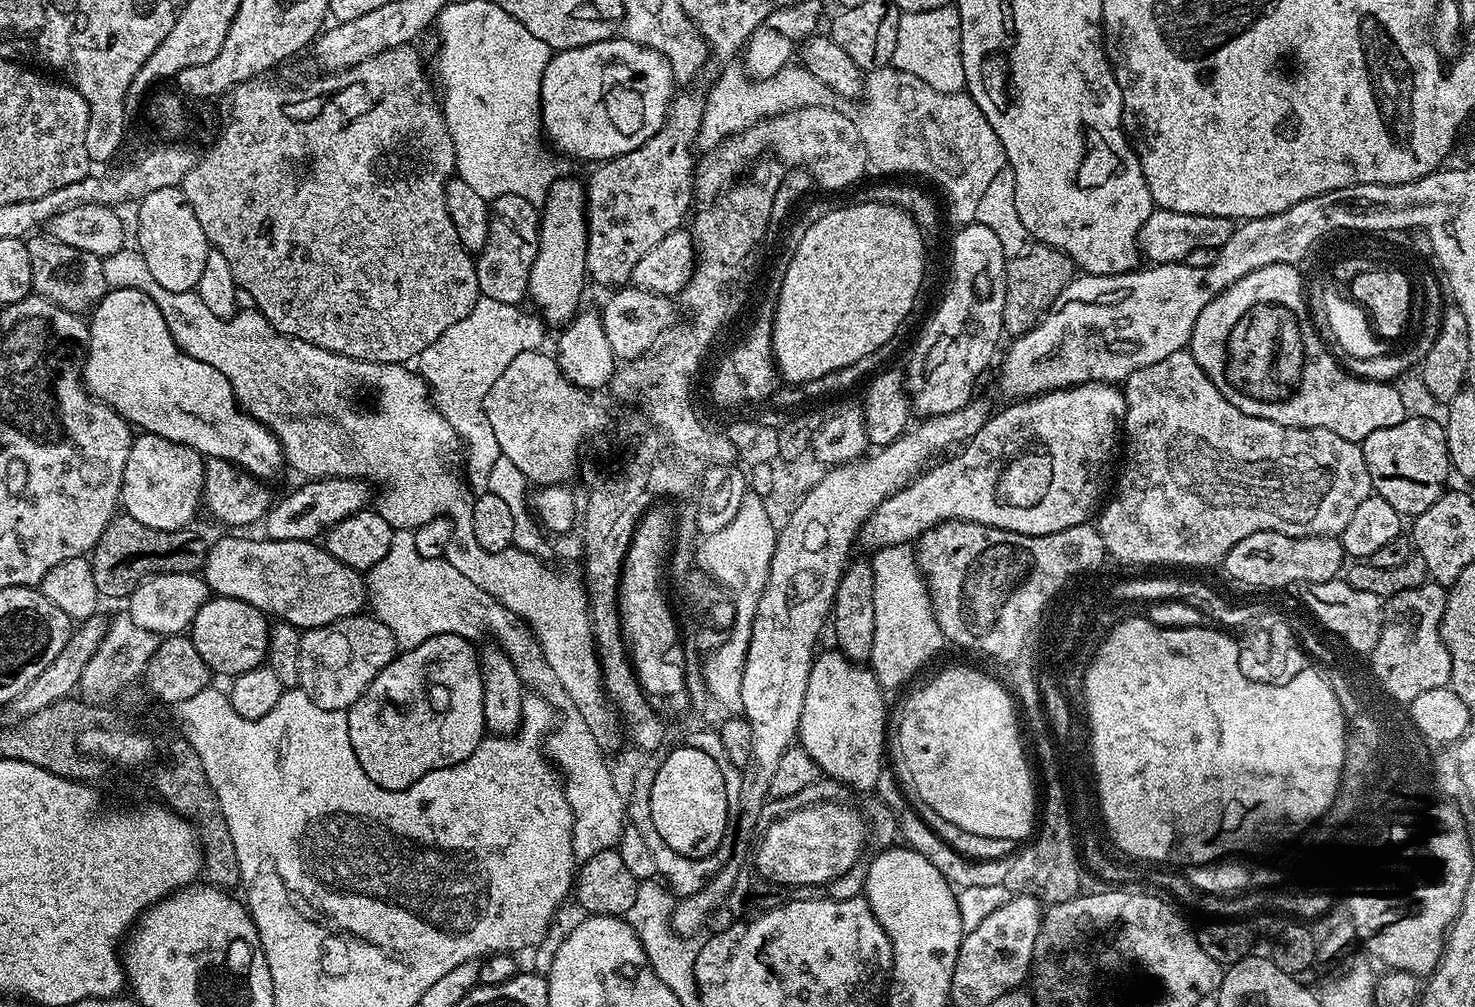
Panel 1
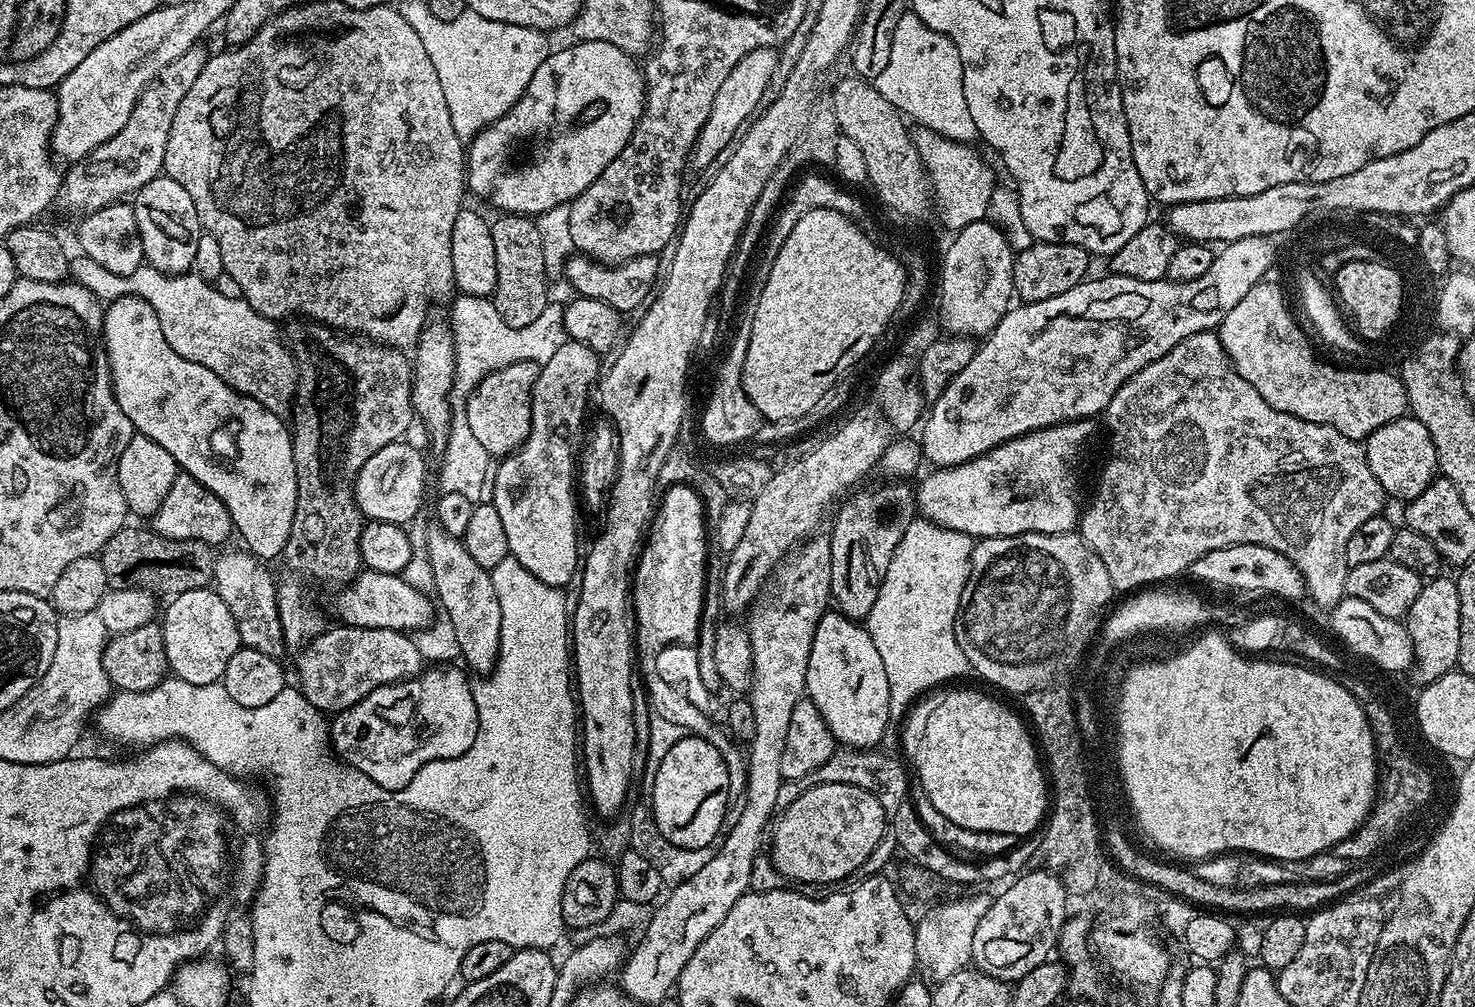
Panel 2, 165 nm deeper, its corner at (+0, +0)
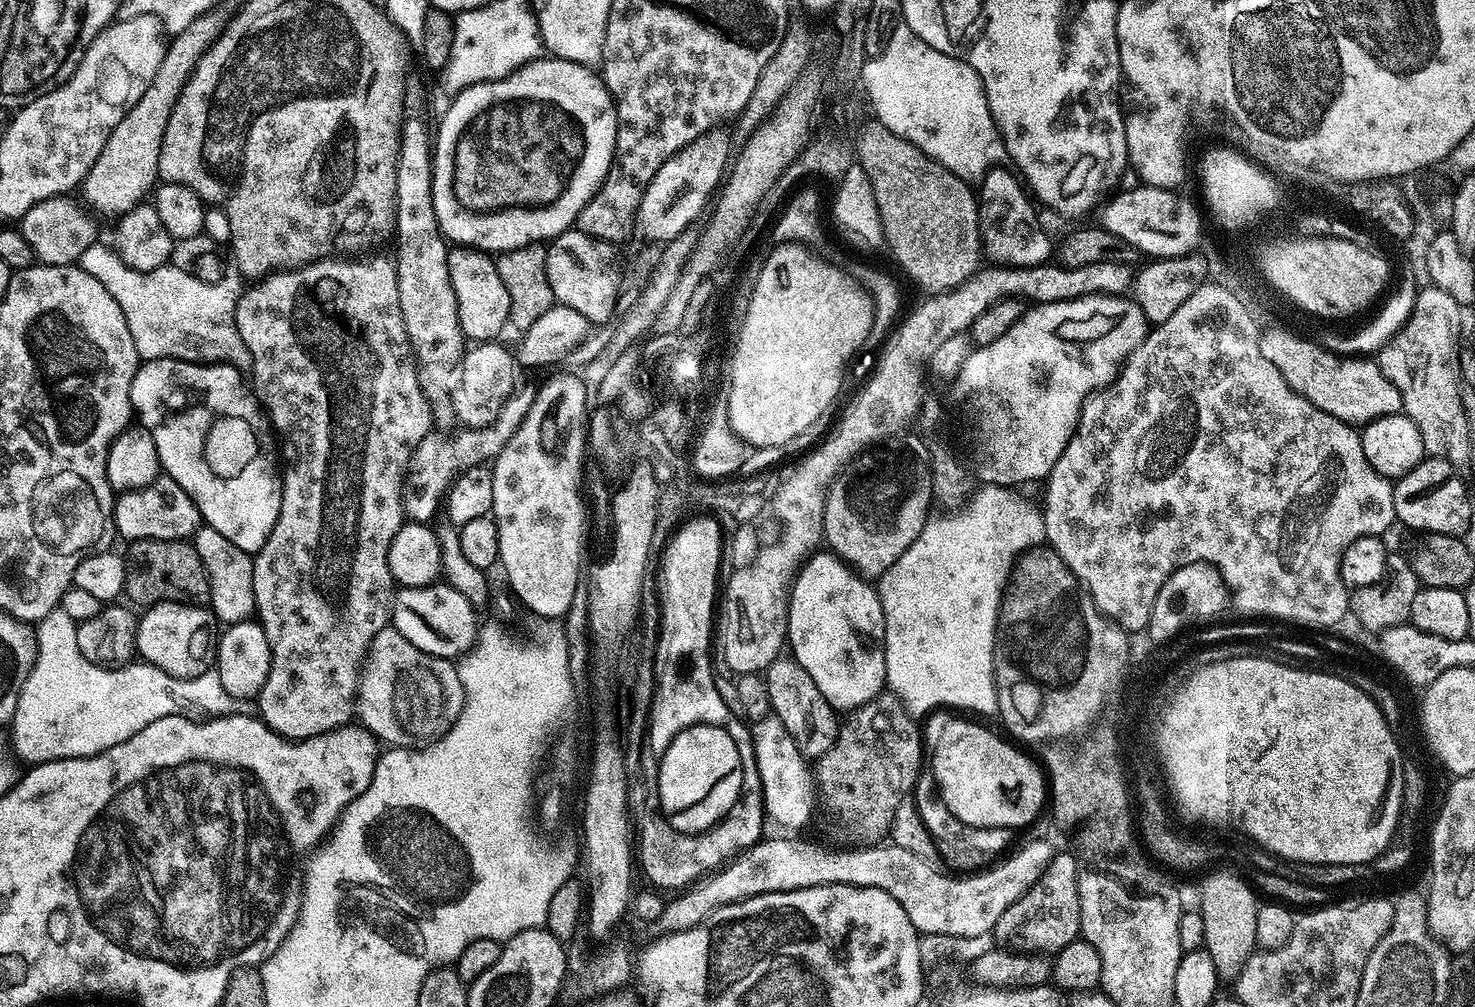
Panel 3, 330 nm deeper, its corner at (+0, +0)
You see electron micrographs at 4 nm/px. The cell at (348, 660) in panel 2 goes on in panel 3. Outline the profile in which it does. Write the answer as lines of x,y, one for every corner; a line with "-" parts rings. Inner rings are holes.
397,628
378,630
364,658
354,697
359,723
377,741
385,740
388,746
423,746
445,736
463,708
464,687
451,659
418,650

